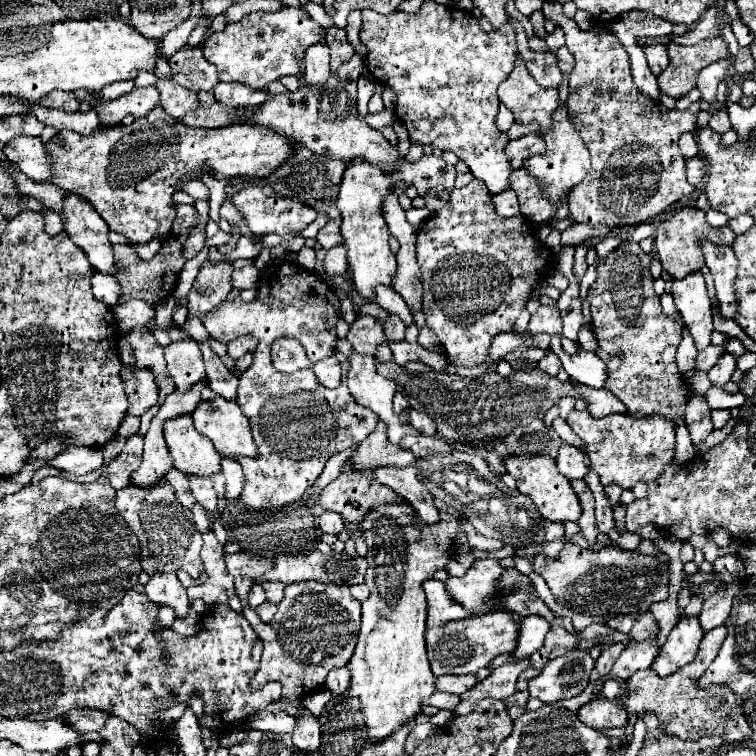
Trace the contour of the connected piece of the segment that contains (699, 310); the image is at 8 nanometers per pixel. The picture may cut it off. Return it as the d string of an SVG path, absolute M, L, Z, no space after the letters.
M702 273L688 275L688 279L674 281L672 297L682 319L690 327L690 333L696 341L696 349L706 349L710 345L712 333L712 311L710 299L706 293L706 283Z

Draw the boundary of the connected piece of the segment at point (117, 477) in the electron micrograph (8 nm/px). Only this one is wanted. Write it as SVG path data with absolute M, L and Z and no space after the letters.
M134 435L134 437L128 437L128 443L122 449L122 453L114 461L110 461L106 467L102 465L96 471L83 476L76 476L72 473L61 471L60 476L75 483L85 484L98 479L100 475L106 475L114 489L122 489L122 487L130 485L128 479L130 479L132 471L140 465L140 459L142 459L142 437Z

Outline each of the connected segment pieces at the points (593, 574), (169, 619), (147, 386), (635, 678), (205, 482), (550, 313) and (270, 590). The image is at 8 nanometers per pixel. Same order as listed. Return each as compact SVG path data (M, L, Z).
M568 543L556 559L540 553L534 555L532 569L548 583L554 599L560 605L584 615L632 613L668 597L668 565L660 563L656 557L624 551L618 547L592 551Z
M158 605L158 615L156 615L156 621L154 621L154 635L160 637L164 629L170 629L172 627L174 619L176 619L176 615L174 615L172 607Z
M122 367L122 381L134 383L128 395L128 415L142 415L152 405L156 405L158 385L148 375L148 371L136 371L134 367Z
M724 625L708 631L700 643L700 651L698 651L696 659L668 677L658 677L652 669L636 671L626 681L628 695L624 699L624 709L628 713L636 713L636 715L640 715L642 711L654 713L660 721L662 733L676 735L676 737L688 739L688 741L698 741L708 735L722 737L722 739L726 739L726 743L742 743L744 739L748 739L752 735L752 729L740 711L740 699L732 691L728 691L728 687L708 687L708 689L696 687L696 679L714 661L724 637L726 637Z
M186 475L188 483L190 483L190 489L194 493L194 499L198 502L206 511L210 513L218 513L217 509L217 495L212 488L212 481L209 477L200 477L196 475Z
M540 305L540 309L532 315L530 325L528 325L530 333L550 333L556 335L562 331L562 321L560 321L560 311L556 305Z
M272 581L272 583L262 583L264 591L266 591L266 597L270 603L280 603L282 601L282 595L284 595L284 585L278 583L278 581Z

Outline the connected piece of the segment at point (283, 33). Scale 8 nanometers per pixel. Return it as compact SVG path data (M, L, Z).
M282 7L280 11L254 11L244 15L238 23L228 23L224 31L210 35L204 45L204 57L216 65L220 81L242 81L256 91L264 91L268 83L286 75L300 75L304 53L310 45L320 43L326 37L326 29L318 25L306 9Z

